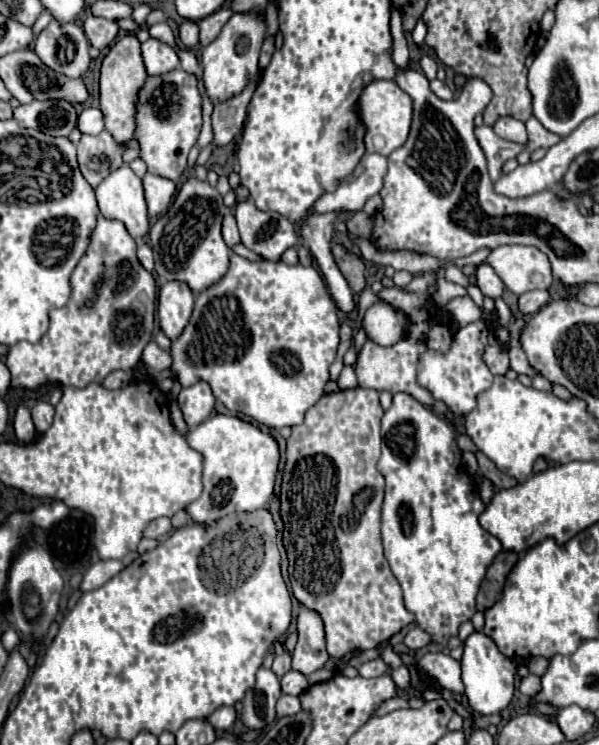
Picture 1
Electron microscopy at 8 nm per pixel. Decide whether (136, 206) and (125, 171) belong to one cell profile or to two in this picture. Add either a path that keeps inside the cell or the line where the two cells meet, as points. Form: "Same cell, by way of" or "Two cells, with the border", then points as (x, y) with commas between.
Same cell, by way of (129, 197)

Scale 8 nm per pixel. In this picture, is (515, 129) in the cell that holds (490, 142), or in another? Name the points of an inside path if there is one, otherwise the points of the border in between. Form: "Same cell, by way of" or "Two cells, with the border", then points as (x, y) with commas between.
Two cells, with the border (493, 127), (495, 134), (497, 134), (499, 138), (503, 138), (503, 140), (508, 140), (509, 142), (519, 143), (525, 146)

